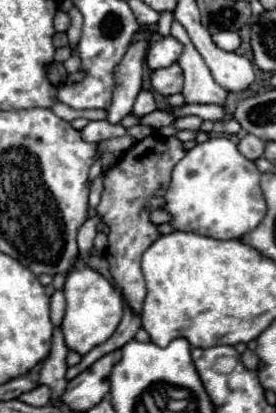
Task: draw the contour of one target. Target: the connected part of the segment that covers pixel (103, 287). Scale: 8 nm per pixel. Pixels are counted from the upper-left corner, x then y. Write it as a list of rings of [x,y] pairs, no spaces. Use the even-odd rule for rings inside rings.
[[[90,266],[74,268],[68,272],[64,296],[66,296],[66,314],[62,322],[62,332],[66,338],[66,346],[84,356],[94,346],[106,342],[114,334],[116,326],[122,320],[122,296],[98,270]]]

